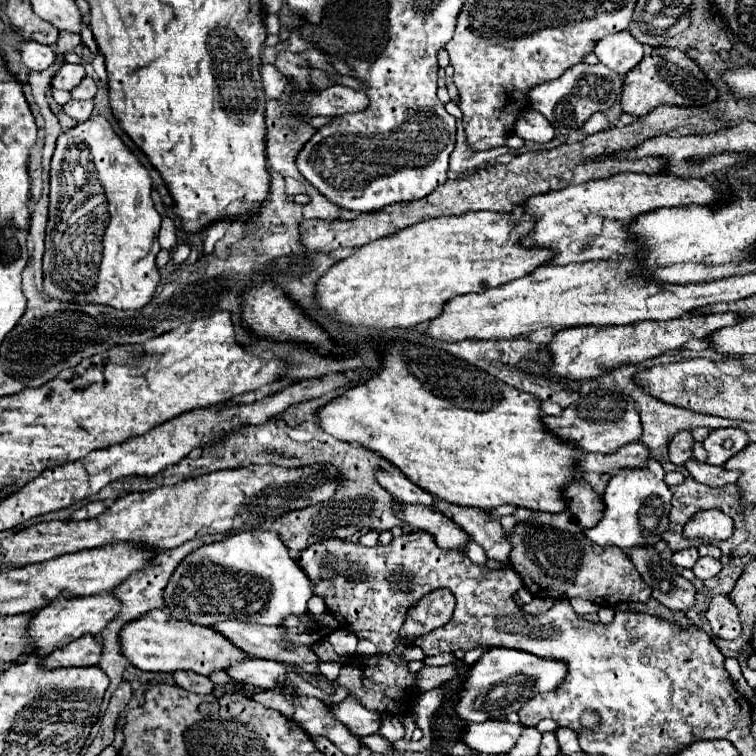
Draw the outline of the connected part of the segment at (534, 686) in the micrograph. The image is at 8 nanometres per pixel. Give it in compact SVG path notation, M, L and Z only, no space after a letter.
M489 648L485 654L471 666L469 676L463 680L457 690L455 714L467 722L485 722L505 718L511 712L517 712L529 698L537 692L555 690L567 676L567 666L557 660L543 660L529 652L509 650L509 648Z

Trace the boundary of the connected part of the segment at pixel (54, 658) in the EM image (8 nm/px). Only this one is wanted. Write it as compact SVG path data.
M83 636L83 640L73 640L67 648L59 648L51 652L41 664L47 670L63 668L63 666L95 666L101 660L103 646L95 636Z

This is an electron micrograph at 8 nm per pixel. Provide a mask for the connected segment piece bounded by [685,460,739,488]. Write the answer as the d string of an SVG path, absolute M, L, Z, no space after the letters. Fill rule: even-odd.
M689 460L685 464L687 472L699 480L701 484L707 484L711 488L719 488L725 484L733 484L739 478L739 472L727 472L723 466L711 466L711 464L699 464L697 460Z

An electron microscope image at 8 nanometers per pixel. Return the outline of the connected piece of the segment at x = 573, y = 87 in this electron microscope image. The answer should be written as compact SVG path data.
M581 62L567 68L557 80L549 80L541 86L535 86L529 92L529 104L553 124L557 134L569 136L579 130L595 112L609 110L621 96L621 84L621 78L607 66L589 66Z

